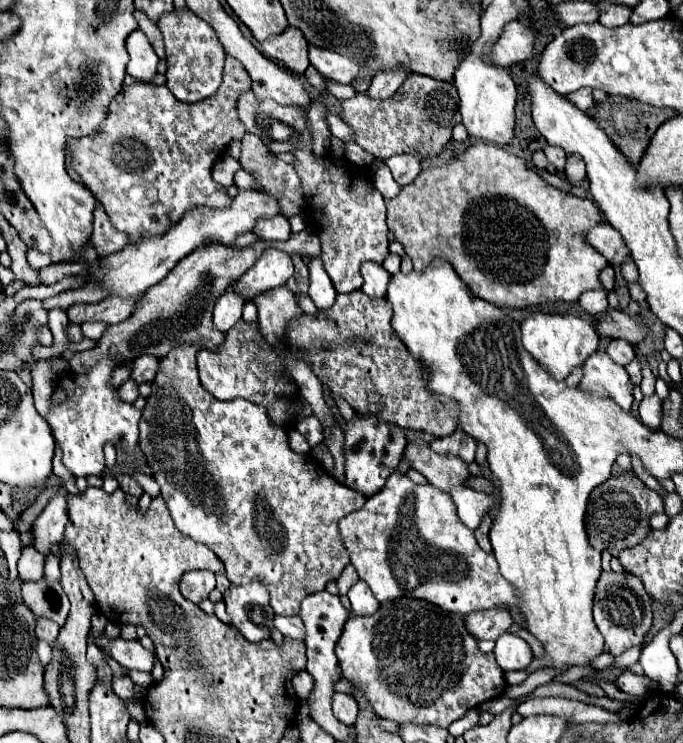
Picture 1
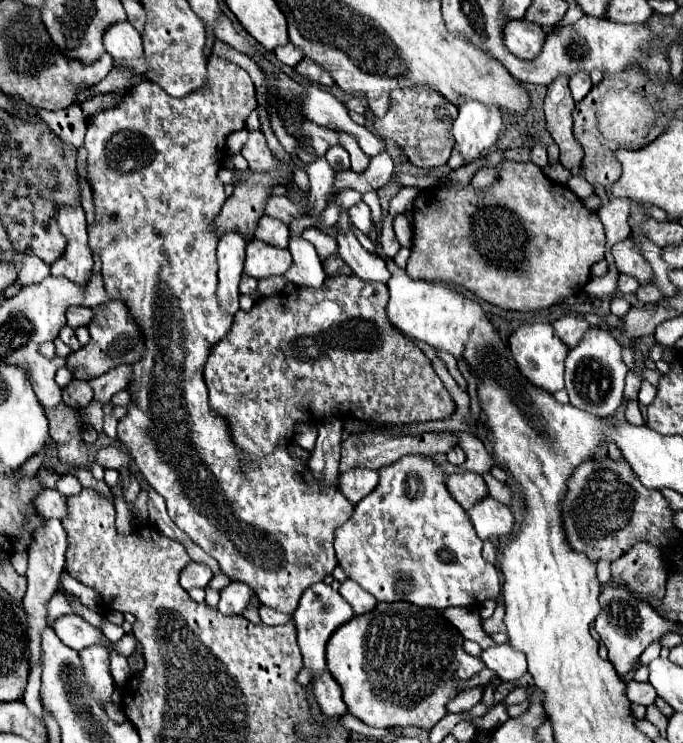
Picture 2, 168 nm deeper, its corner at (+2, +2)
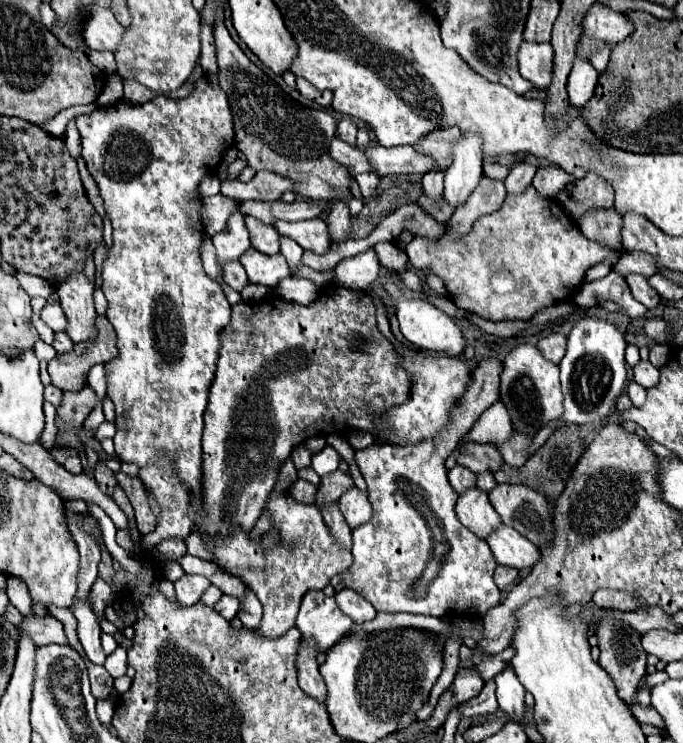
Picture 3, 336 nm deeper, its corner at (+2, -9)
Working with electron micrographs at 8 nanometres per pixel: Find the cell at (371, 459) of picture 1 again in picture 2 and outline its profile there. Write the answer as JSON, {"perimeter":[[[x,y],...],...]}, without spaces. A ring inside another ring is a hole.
{"perimeter":[[[354,468],[346,474],[340,474],[338,490],[356,506],[366,494],[370,494],[378,484],[378,472],[368,468]]]}

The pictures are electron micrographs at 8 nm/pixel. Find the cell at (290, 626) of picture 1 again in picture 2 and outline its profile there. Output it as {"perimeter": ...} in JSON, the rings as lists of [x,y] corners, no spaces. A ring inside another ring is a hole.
{"perimeter":[[[260,604],[260,618],[262,618],[262,622],[264,624],[268,624],[268,626],[278,626],[278,624],[286,624],[288,620],[290,620],[290,616],[286,616],[286,614],[280,614],[280,612],[274,612],[272,608],[268,608],[268,606],[264,606],[264,604]]]}

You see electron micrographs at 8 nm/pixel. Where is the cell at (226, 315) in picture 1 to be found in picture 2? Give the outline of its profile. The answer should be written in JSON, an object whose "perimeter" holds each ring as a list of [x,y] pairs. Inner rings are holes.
{"perimeter":[[[230,230],[224,232],[216,246],[218,256],[218,298],[222,308],[226,312],[236,314],[238,312],[238,284],[242,276],[244,266],[244,246],[246,240],[240,236],[240,232]]]}

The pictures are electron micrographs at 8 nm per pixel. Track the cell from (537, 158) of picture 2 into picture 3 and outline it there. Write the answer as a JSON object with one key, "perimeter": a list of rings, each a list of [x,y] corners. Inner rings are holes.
{"perimeter":[[[518,163],[518,165],[514,165],[512,171],[508,173],[506,181],[504,181],[508,193],[518,193],[518,191],[526,189],[532,183],[536,171],[538,171],[538,167],[530,165],[530,163]]]}

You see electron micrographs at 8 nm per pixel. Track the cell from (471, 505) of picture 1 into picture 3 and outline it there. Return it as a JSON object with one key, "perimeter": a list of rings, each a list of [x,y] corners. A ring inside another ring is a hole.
{"perimeter":[[[504,523],[486,537],[486,543],[490,545],[500,565],[526,569],[526,567],[532,567],[540,559],[538,547],[530,543],[526,537],[522,537],[518,531],[514,531],[514,527],[504,525]]]}

